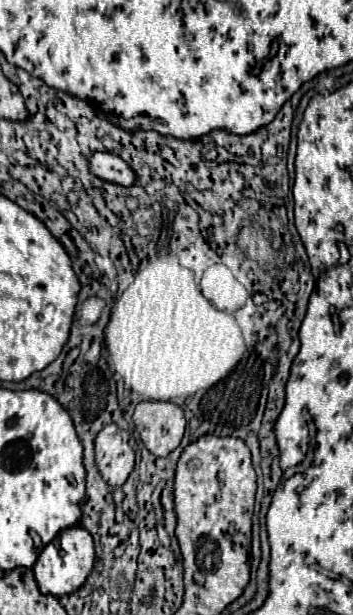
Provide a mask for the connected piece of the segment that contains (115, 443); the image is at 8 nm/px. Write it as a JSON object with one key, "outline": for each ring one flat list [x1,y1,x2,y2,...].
{"outline":[[105,425,101,431,99,431,99,435,95,437,95,463,97,463,97,469,99,469,99,473,103,475,103,479,109,483,109,485,113,485,113,487,117,487,117,485,123,485,125,483,125,479,129,477,129,473,133,471,133,465,135,465,135,453,133,453,133,449,129,447,129,443,127,443,127,435,117,427,117,425]]}

